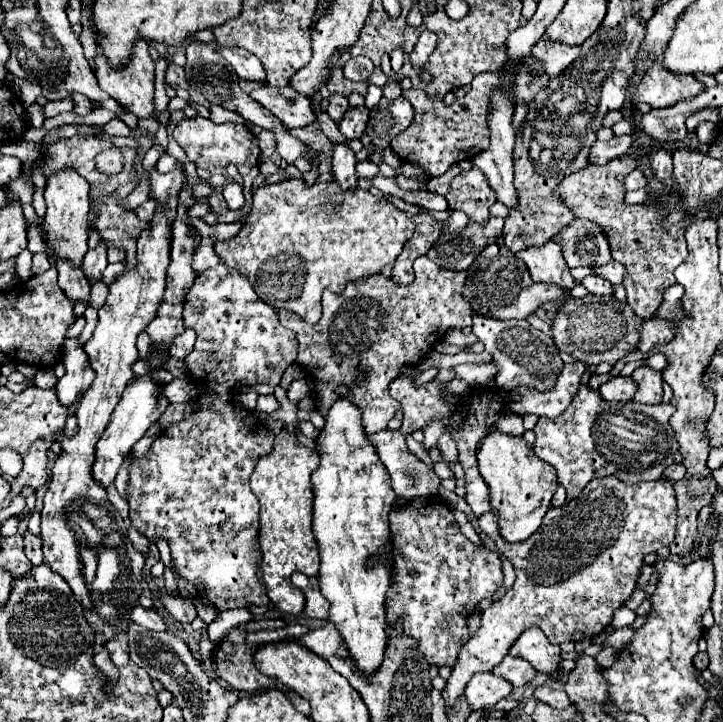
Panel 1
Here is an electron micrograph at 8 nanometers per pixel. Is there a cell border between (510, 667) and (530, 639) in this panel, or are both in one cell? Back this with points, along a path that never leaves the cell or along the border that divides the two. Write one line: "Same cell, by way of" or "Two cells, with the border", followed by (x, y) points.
Two cells, with the border (509, 653), (511, 656), (527, 660), (538, 673)

